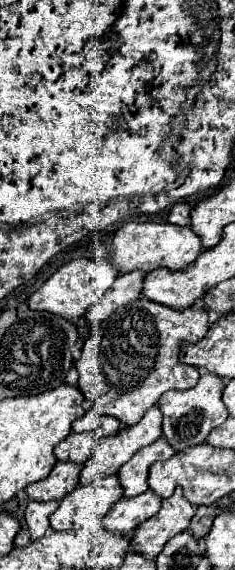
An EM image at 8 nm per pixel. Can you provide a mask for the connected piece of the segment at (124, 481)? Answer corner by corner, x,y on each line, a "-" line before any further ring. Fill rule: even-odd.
166,439
154,441
150,447
144,447
118,471
120,485
124,489
124,497
136,497
148,489
148,469
156,461
170,459
174,455
174,449
166,443

